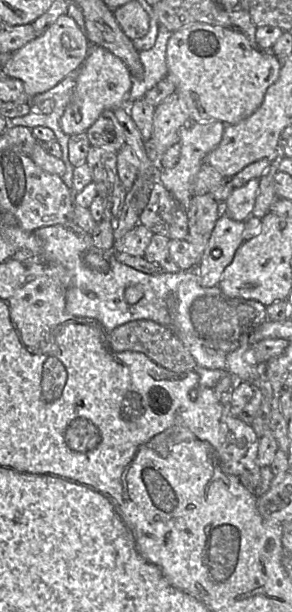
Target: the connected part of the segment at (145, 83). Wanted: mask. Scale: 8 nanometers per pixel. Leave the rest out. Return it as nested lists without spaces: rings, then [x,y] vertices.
[[[159,27],[154,46],[139,52],[143,75],[133,77],[132,87],[127,95],[127,104],[144,98],[145,94],[167,76],[166,48],[171,36],[169,30]]]

